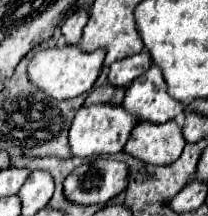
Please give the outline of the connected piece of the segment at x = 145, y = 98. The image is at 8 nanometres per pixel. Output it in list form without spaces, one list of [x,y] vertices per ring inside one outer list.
[[[151,66],[127,86],[123,108],[137,120],[153,124],[161,124],[183,114],[183,104],[173,102],[173,98],[165,94],[165,80],[157,66]]]

